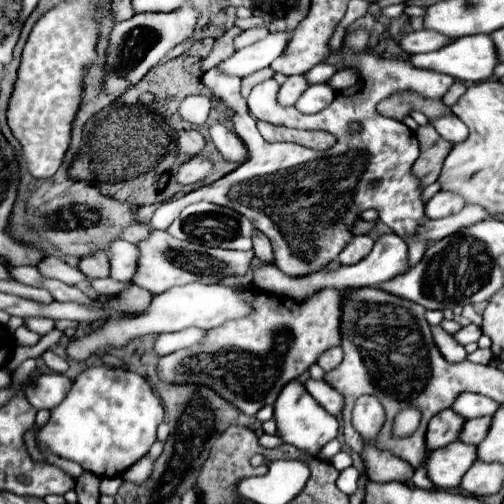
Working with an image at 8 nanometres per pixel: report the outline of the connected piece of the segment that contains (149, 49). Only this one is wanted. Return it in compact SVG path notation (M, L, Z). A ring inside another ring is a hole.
M184 5L170 13L136 13L128 21L120 21L110 37L108 65L106 65L106 93L124 93L136 85L150 67L154 67L170 49L192 37L198 21L198 11L192 5Z

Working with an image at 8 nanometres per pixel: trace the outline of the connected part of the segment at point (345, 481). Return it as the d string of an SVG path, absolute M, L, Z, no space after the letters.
M348 467L348 469L344 469L344 471L340 473L336 485L338 485L338 489L344 491L346 495L352 495L352 493L356 491L356 487L358 487L358 477L360 477L360 471L354 469L354 467Z

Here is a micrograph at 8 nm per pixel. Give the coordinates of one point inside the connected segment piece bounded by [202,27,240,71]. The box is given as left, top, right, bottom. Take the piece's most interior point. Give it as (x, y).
(224, 47)

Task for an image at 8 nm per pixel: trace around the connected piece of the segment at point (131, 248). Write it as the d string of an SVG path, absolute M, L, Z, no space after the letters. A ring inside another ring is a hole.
M114 241L110 247L110 267L112 267L112 279L118 281L130 281L130 277L136 273L140 259L140 249L136 243L128 241Z

